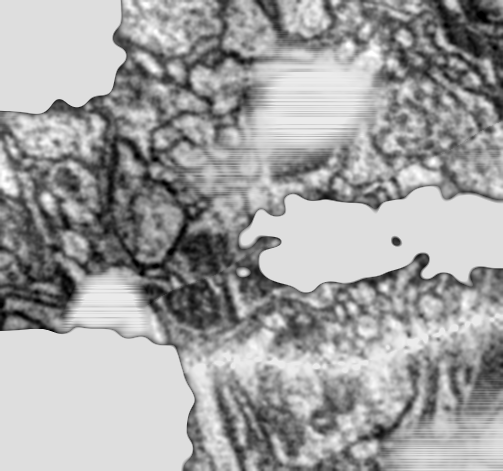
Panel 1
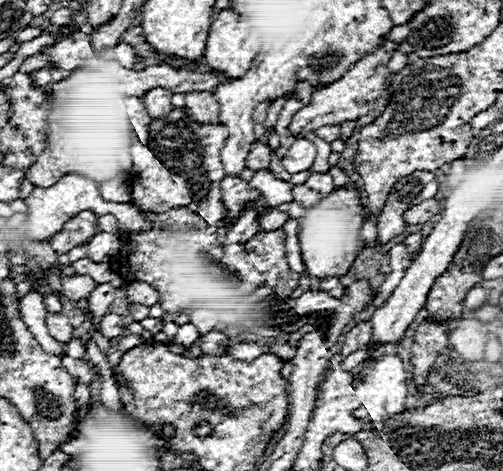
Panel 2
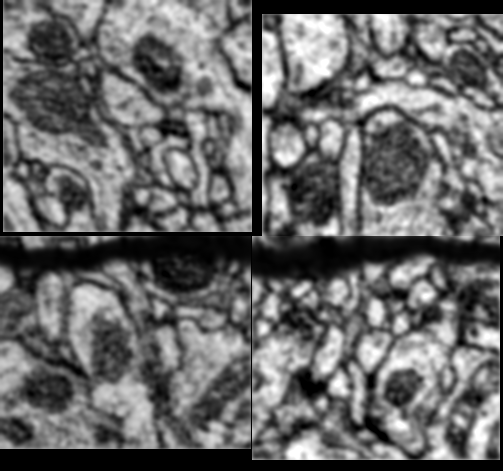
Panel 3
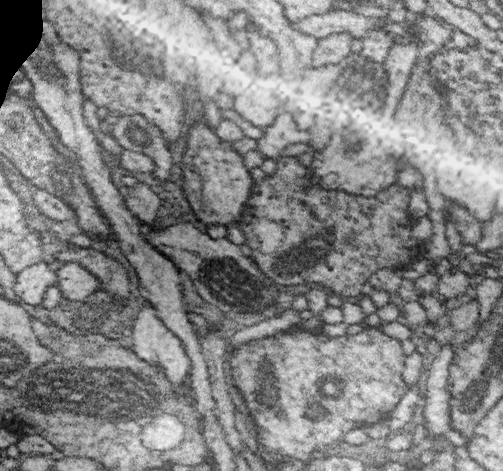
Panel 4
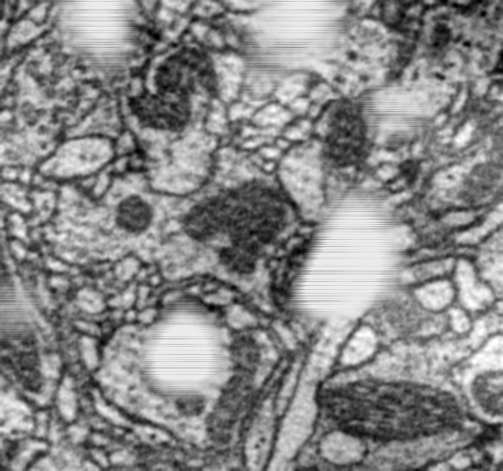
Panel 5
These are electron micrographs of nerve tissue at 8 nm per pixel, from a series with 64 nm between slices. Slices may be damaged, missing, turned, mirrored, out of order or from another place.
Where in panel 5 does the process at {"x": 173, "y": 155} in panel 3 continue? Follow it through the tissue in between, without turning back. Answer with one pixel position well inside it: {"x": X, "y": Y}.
{"x": 274, "y": 115}

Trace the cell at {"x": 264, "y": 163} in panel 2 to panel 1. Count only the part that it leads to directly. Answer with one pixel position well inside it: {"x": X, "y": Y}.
{"x": 230, "y": 136}

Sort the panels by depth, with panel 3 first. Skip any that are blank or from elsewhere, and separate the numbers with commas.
3, 2, 4, 1, 5

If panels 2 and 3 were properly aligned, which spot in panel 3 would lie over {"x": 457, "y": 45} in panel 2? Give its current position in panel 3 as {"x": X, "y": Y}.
{"x": 25, "y": 51}

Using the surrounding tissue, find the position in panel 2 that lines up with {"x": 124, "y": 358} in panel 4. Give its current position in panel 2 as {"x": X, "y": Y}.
{"x": 413, "y": 409}

